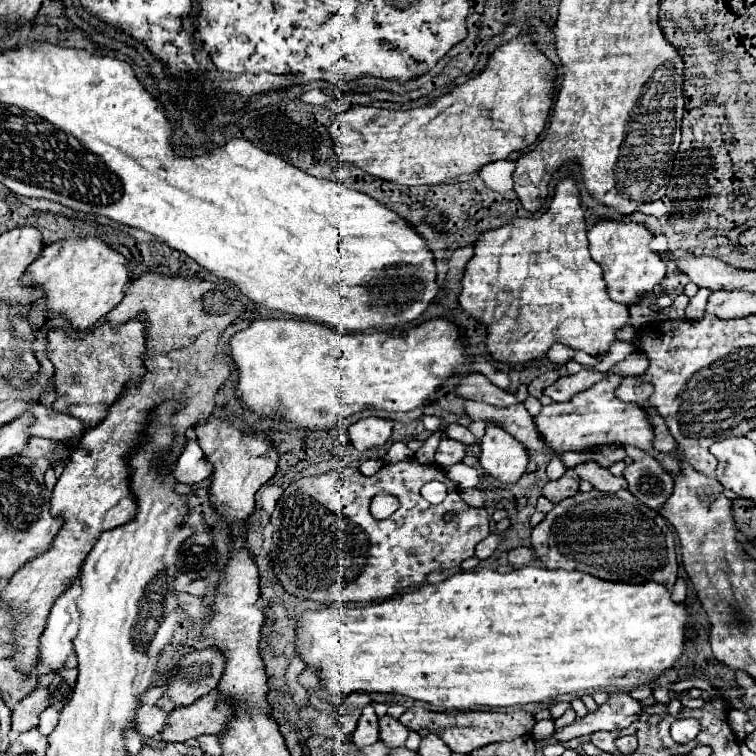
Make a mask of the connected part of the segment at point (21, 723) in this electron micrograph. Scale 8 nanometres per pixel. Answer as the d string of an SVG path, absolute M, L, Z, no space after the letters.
M37 686L29 696L13 706L11 728L17 732L25 732L39 724L39 714L49 706L47 686Z

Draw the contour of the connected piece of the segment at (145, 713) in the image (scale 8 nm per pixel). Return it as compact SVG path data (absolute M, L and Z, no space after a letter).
M143 704L139 710L137 710L137 732L141 736L157 736L163 728L165 728L165 722L167 722L167 712L159 706L151 706L151 704Z

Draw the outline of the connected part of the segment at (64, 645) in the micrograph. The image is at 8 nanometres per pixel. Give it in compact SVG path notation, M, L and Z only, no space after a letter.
M81 578L73 580L73 584L55 600L45 630L41 634L39 654L41 660L37 664L37 674L49 674L61 670L67 656L73 654L73 638L79 630L79 610L77 600L81 596Z

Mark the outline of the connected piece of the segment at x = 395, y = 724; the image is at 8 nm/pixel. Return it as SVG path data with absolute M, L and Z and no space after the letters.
M389 714L379 718L379 730L381 730L381 740L387 742L391 748L403 746L407 740L407 734L409 734L409 730L397 718L393 718Z

